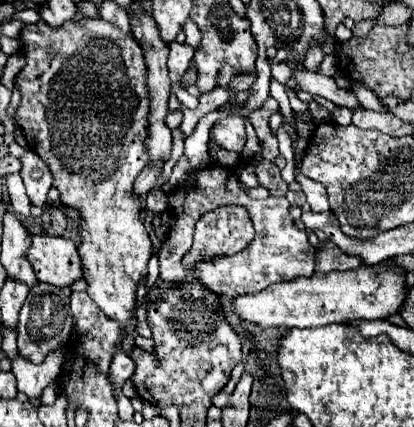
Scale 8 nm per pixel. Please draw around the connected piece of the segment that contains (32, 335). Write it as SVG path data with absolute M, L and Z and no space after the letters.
M43 282L35 284L29 290L27 302L23 304L21 316L19 316L19 330L17 330L19 354L23 354L33 364L43 362L49 350L55 350L67 344L71 326L73 326L73 318L69 310L69 296L51 284L43 284Z

